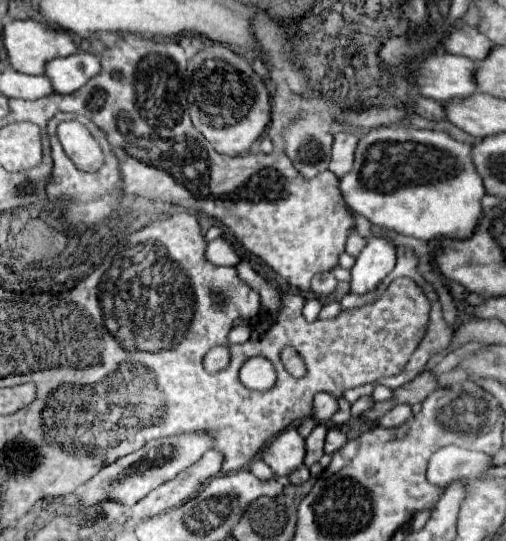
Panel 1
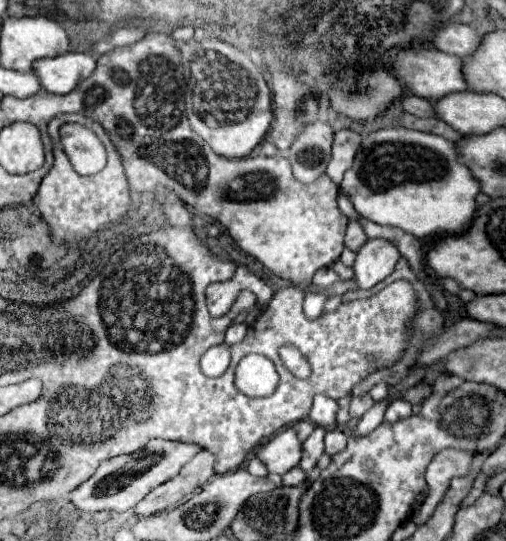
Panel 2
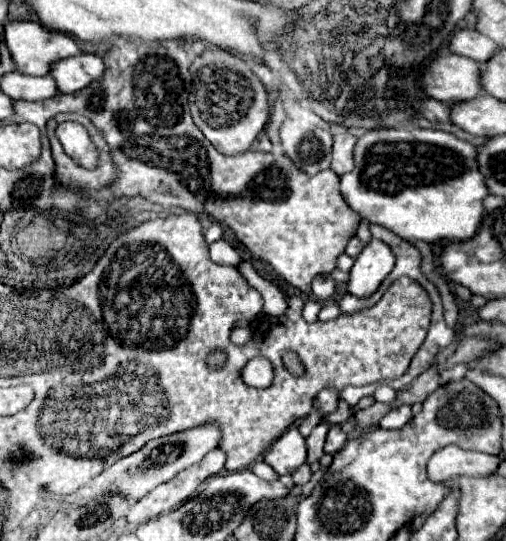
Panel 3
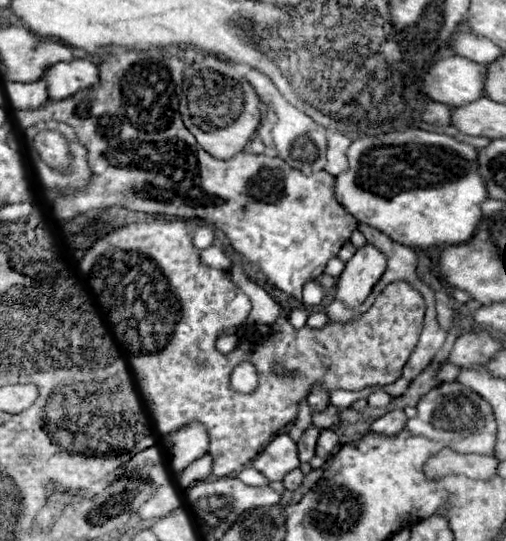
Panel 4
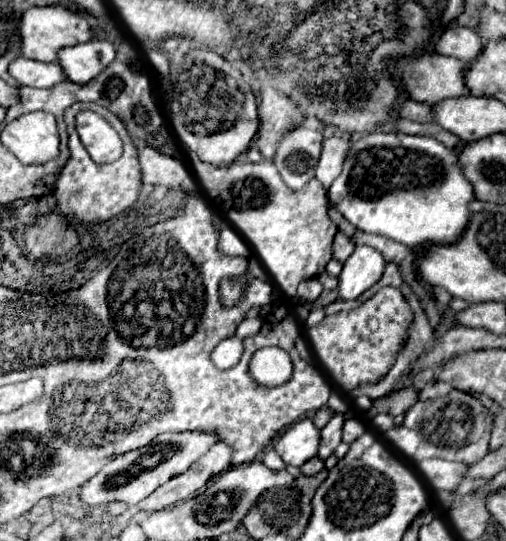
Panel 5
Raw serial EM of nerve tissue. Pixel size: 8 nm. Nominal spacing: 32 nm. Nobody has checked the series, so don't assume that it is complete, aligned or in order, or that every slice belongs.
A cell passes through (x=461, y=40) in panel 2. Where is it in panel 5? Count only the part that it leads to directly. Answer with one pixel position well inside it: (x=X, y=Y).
(x=461, y=42)

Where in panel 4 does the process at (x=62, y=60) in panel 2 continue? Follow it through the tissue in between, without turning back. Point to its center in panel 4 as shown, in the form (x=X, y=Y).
(x=66, y=78)

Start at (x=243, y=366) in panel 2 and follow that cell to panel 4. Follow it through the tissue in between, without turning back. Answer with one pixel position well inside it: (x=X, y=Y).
(x=244, y=378)

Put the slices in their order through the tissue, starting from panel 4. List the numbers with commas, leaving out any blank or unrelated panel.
4, 3, 1, 5, 2

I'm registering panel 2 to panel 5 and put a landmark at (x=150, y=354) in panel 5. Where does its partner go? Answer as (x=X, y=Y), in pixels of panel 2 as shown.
(x=143, y=359)

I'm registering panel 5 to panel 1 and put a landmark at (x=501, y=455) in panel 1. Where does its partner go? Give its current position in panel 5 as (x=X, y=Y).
(x=485, y=465)

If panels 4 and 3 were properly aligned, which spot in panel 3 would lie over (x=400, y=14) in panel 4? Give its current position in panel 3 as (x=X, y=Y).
(x=404, y=12)

